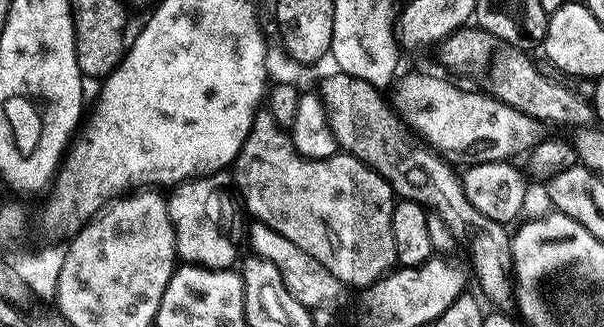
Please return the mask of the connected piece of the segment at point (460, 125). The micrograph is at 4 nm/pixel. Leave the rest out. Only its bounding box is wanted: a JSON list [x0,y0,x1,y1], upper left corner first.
[390,75,546,164]

